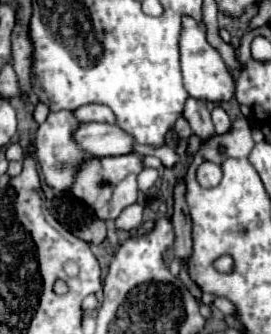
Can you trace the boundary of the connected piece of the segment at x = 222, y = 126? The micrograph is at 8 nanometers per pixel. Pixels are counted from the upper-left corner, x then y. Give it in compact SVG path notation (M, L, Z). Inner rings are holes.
M216 107L216 109L212 111L212 123L214 123L218 135L228 133L230 127L232 127L232 123L230 123L230 119L228 119L228 115L226 115L226 111L224 111L222 107Z

